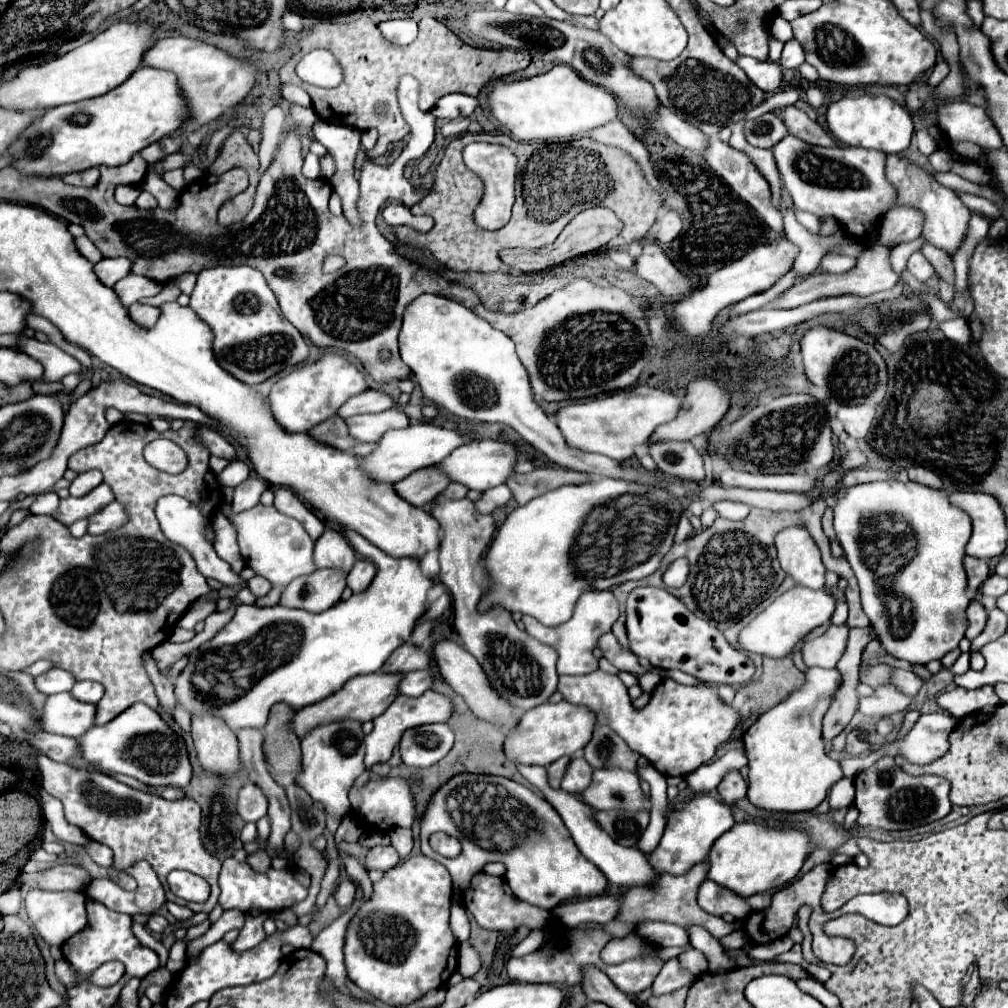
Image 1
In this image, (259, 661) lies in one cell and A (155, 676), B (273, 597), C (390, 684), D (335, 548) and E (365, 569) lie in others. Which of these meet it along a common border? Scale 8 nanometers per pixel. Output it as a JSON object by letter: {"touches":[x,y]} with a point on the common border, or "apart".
{"A":{"touches":[174,692]},"B":{"touches":[265,606]},"C":{"touches":[336,690]},"D":{"touches":[349,542]},"E":{"touches":[374,576]}}

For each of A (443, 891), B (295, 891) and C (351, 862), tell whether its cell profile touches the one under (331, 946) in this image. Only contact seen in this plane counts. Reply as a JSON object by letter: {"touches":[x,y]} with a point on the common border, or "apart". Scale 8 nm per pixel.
{"A":{"touches":[344,944]},"B":"apart","C":{"touches":[362,893]}}

